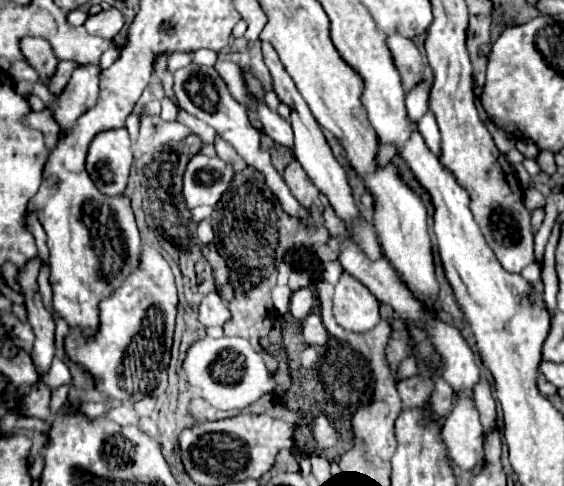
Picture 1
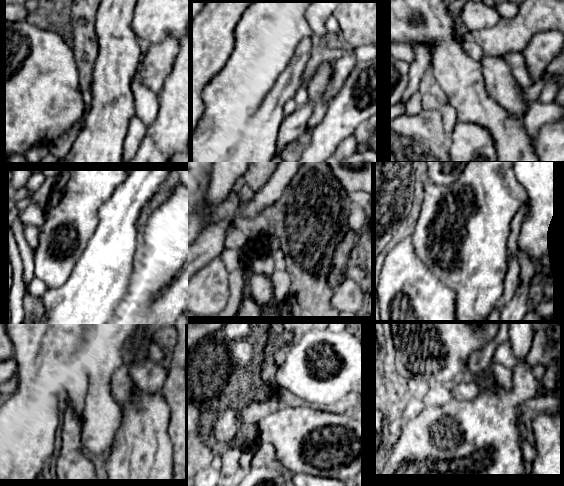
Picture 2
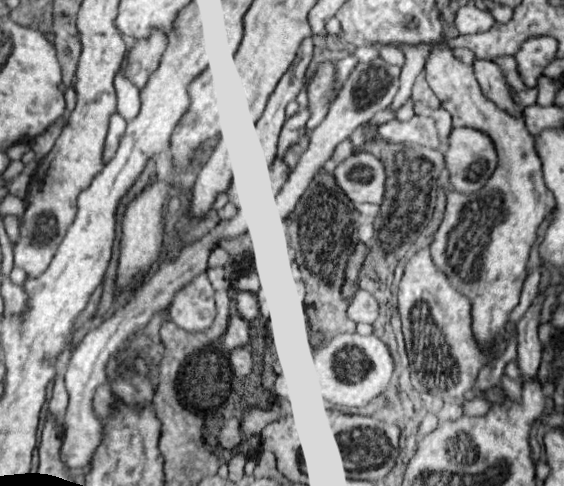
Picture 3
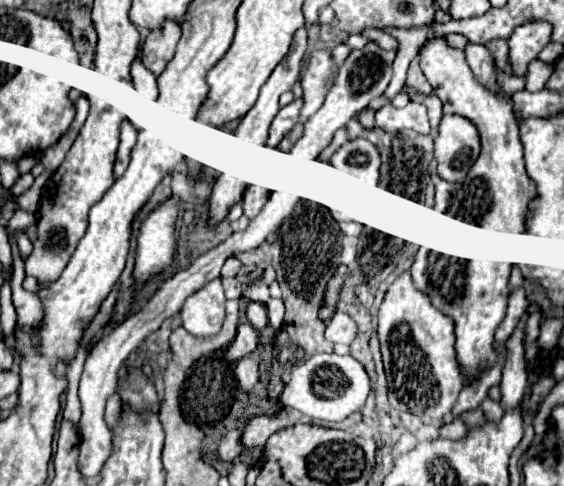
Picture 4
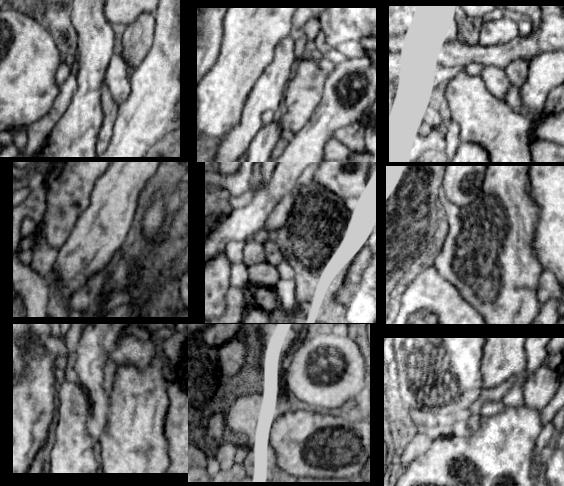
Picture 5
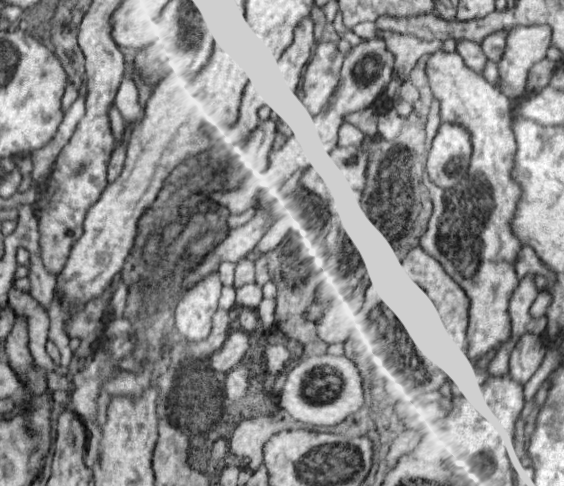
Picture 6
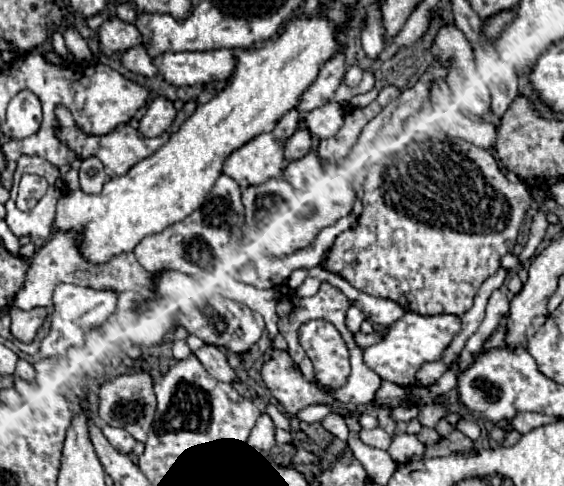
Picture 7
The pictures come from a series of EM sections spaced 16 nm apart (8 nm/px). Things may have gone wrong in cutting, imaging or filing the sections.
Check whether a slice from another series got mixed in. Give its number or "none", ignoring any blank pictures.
7

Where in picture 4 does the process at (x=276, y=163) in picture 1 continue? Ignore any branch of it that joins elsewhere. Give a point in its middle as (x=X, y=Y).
(x=288, y=143)

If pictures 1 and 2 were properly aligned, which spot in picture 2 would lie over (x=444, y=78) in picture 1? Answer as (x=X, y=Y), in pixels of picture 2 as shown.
(x=120, y=84)

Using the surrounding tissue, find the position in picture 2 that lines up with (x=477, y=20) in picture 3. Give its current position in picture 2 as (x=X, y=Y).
(x=485, y=15)

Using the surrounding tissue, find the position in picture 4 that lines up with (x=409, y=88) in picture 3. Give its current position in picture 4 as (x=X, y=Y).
(x=403, y=74)

